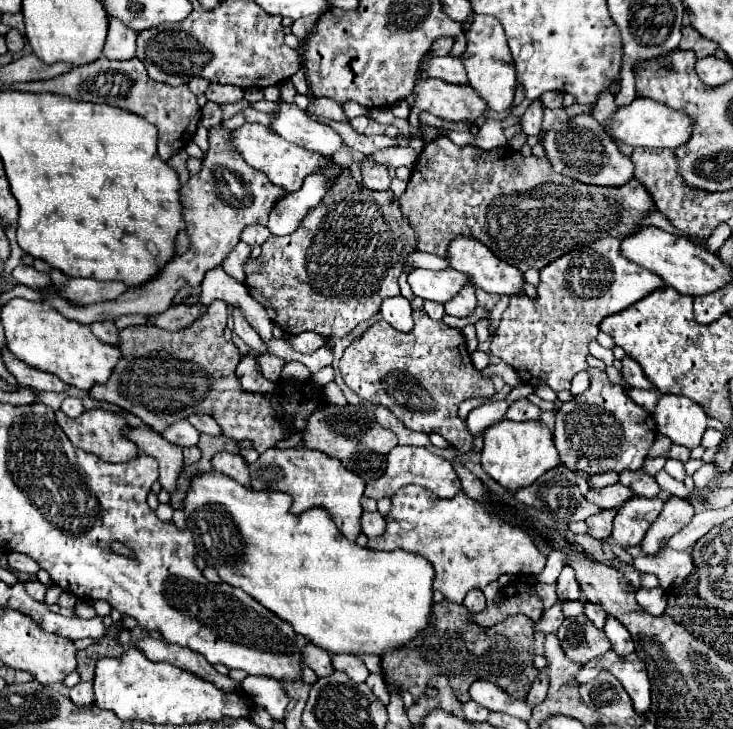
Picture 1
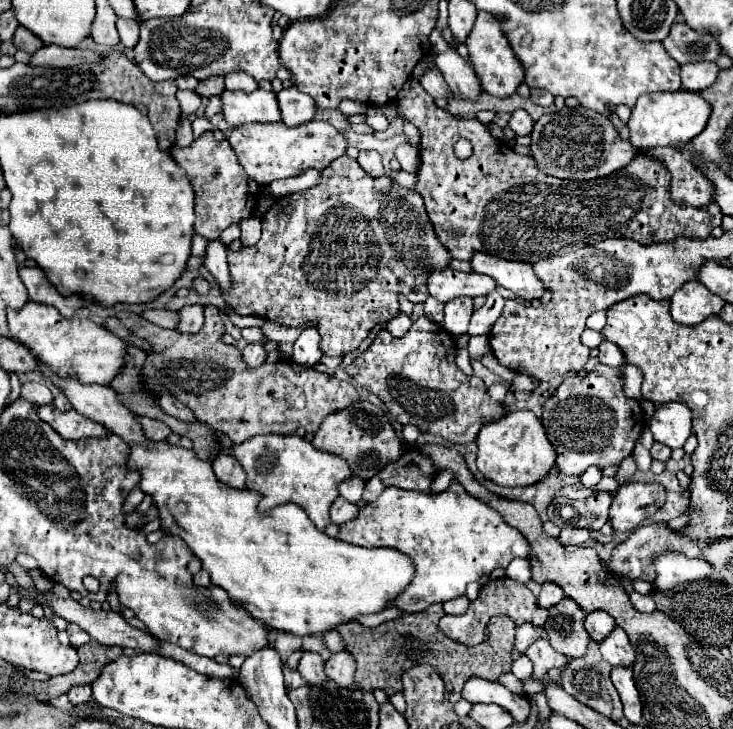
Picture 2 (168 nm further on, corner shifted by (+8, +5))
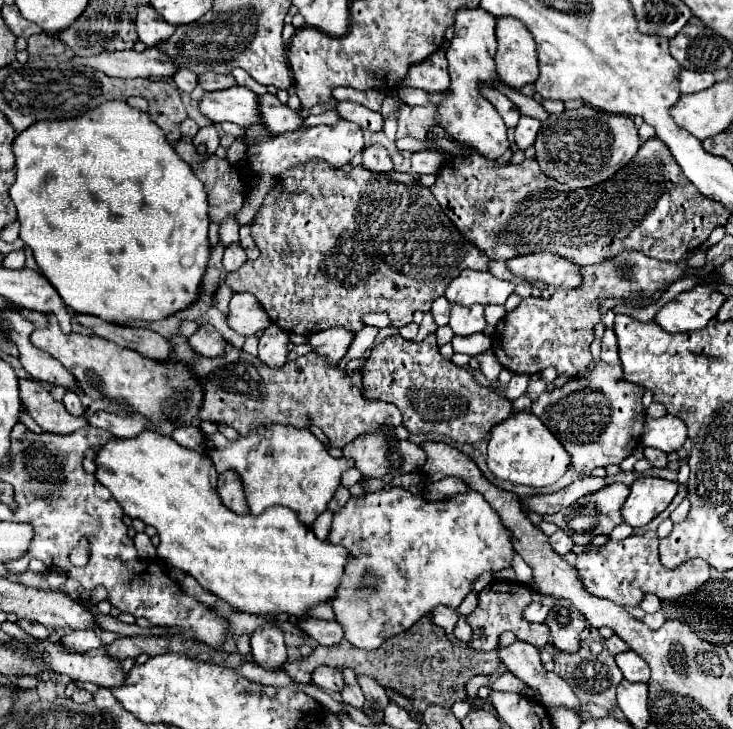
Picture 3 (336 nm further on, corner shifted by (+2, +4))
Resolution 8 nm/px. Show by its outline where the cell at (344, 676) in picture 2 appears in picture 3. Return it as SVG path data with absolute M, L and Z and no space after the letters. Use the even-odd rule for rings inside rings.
M345 668L343 674L345 674L345 688L343 688L343 692L341 692L343 702L349 704L349 706L353 706L353 708L357 708L357 710L363 710L365 698L363 698L361 686L357 684L357 676L355 676L353 670L349 670L349 668Z

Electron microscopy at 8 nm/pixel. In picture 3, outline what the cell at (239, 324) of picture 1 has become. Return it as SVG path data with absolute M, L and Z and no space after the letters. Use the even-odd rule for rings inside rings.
M235 216L225 218L225 222L221 222L221 242L225 246L229 246L233 242L239 242L239 226L237 226Z

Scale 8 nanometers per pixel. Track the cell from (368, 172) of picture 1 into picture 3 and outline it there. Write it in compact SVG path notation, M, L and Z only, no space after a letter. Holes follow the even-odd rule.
M371 144L363 150L363 166L371 172L389 172L393 168L393 162L381 144Z

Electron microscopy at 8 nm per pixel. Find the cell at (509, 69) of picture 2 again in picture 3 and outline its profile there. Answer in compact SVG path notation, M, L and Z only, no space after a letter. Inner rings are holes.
M511 16L497 18L497 42L495 62L501 80L517 90L535 82L539 76L537 52L527 26Z

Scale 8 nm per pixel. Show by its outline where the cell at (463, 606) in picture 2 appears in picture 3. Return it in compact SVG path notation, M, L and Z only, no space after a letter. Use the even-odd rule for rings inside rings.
M435 606L429 612L429 616L431 616L431 622L441 626L447 634L451 634L457 624L457 612L455 612L455 608L449 608L449 606Z

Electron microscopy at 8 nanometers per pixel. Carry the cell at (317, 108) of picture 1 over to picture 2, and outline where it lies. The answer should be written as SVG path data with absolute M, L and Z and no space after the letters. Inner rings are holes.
M295 85L289 89L281 89L277 93L277 101L279 101L283 123L287 127L297 127L315 117L315 111L317 111L315 101L311 101L311 97L295 89Z

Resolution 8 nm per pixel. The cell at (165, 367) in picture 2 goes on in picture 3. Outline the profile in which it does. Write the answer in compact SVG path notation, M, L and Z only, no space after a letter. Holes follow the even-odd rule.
M175 336L173 346L177 360L189 364L201 376L205 386L201 420L229 424L241 436L259 426L271 424L291 424L295 428L319 426L333 446L345 448L353 438L375 432L383 424L401 424L401 412L393 404L365 400L351 378L341 372L337 364L329 364L321 354L309 352L275 370L265 366L259 358L237 350L233 344L227 346L225 356L221 358L203 358L193 354L185 336Z

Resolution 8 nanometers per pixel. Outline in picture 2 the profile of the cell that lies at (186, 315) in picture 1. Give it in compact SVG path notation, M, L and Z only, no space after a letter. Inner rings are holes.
M185 305L177 311L177 315L179 315L177 331L197 333L203 325L203 305Z

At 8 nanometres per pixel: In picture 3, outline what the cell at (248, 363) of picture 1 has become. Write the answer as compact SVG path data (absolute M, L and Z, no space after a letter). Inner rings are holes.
M271 324L259 340L259 358L269 368L281 368L287 362L289 352L287 344L289 344L289 332Z

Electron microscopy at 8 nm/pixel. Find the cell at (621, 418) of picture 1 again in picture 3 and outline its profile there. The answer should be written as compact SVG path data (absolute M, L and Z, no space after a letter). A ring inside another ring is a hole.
M597 362L585 376L569 380L565 386L543 392L531 406L531 412L557 436L571 456L577 472L589 474L593 468L621 464L641 440L645 408L641 404L645 388L623 378L621 364Z

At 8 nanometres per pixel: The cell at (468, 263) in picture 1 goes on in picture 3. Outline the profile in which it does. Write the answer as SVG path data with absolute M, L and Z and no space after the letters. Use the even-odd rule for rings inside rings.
M547 250L537 252L537 254L515 256L515 258L507 260L507 266L515 276L521 276L527 280L543 280L553 290L557 290L557 288L571 290L581 284L579 266L573 264L571 260L567 260L559 254L551 254Z

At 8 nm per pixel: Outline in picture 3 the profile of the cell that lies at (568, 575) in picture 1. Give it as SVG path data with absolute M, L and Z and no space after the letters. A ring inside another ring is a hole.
M539 596L537 600L533 600L525 610L523 610L523 618L529 622L543 622L545 616L549 614L549 610L553 608L555 598L551 596Z

